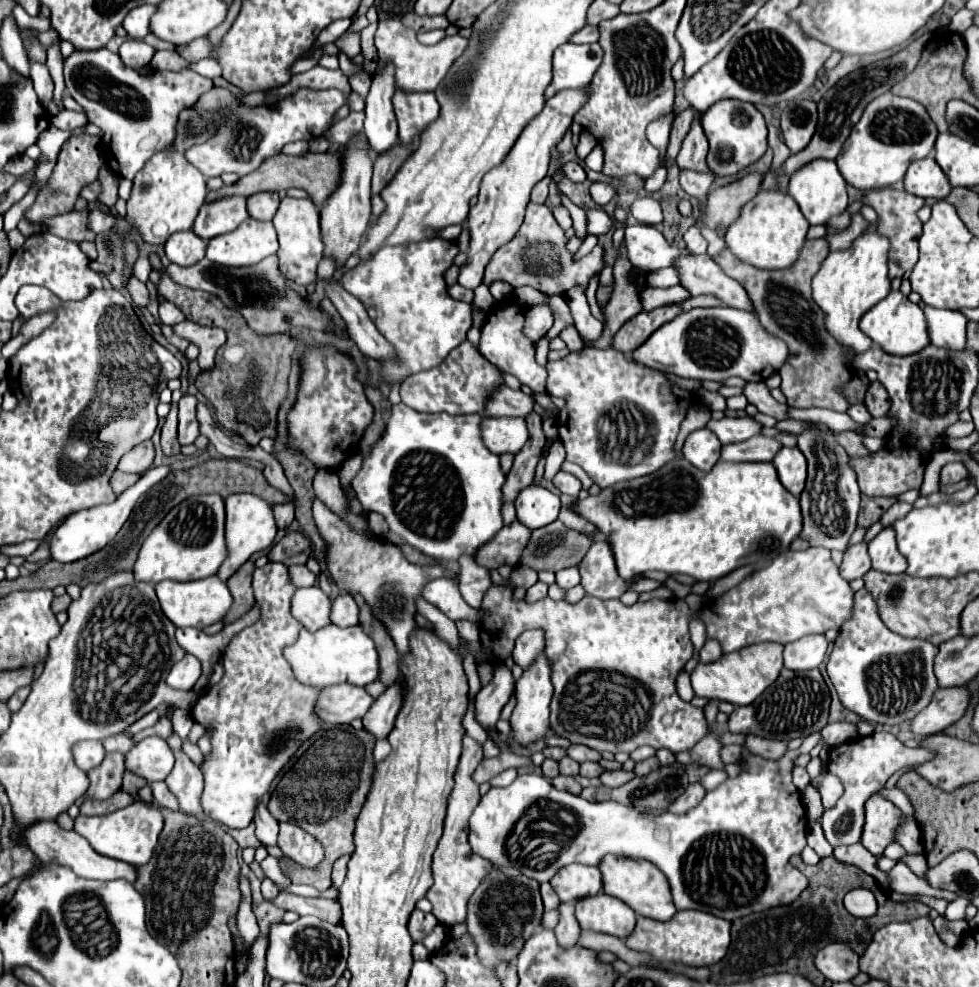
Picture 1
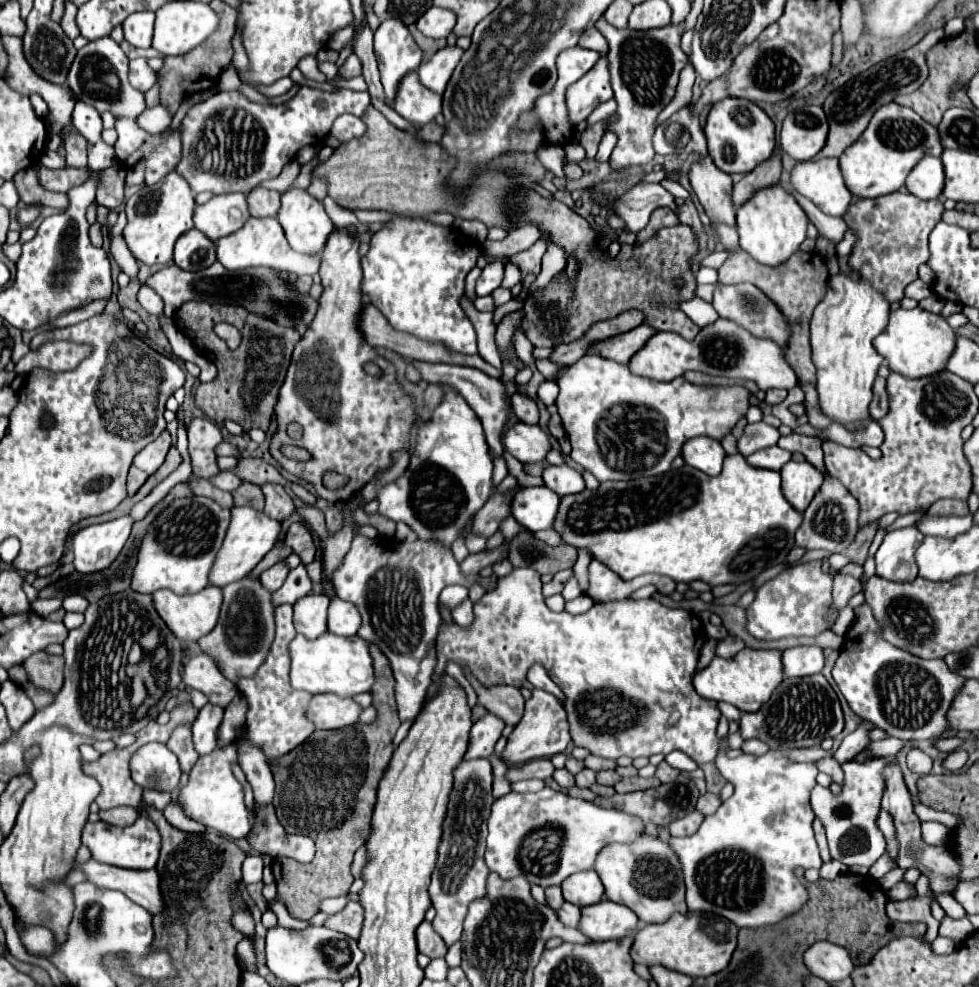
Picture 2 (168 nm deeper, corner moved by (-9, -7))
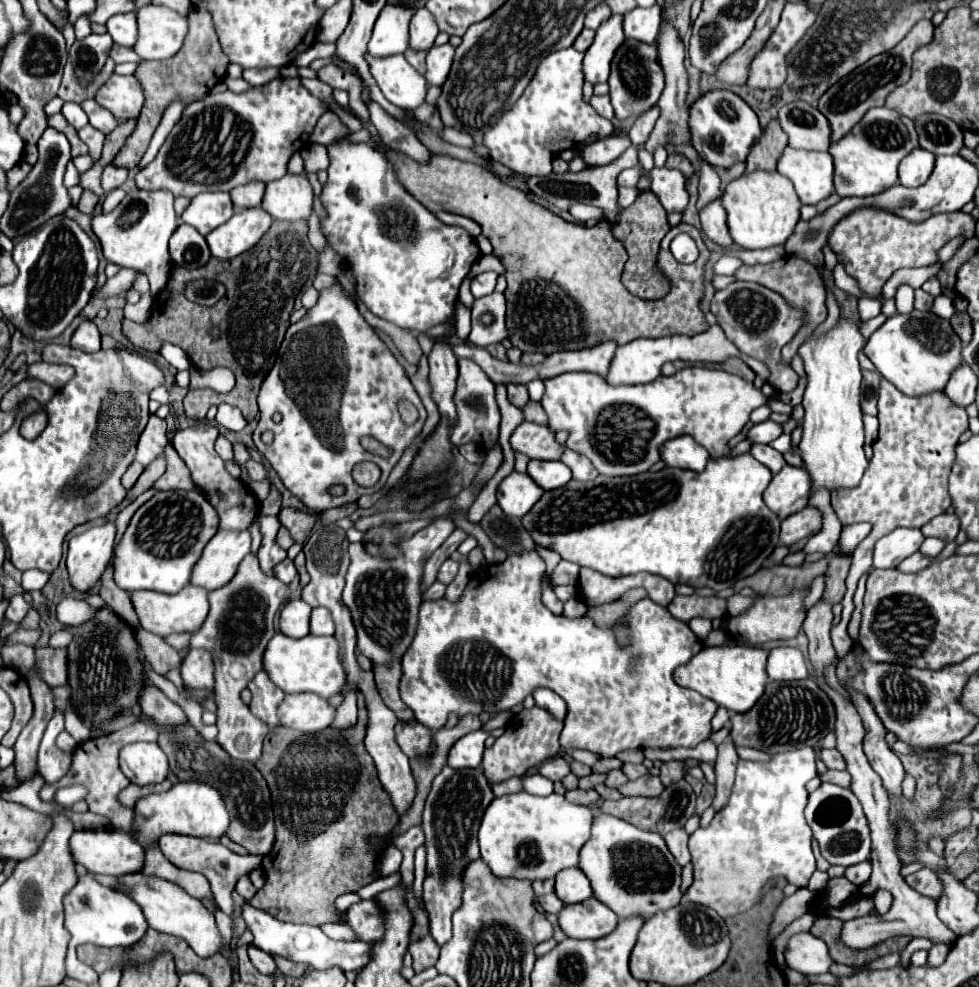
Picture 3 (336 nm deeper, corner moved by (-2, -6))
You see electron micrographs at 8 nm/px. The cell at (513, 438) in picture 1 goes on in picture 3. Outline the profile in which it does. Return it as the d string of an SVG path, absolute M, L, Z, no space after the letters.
M523 422L511 434L513 452L525 454L529 460L559 460L563 446L555 442L555 434L547 426Z

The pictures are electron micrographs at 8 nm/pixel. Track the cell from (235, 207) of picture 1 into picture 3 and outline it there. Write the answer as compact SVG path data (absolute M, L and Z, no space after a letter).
M227 192L197 194L181 214L181 220L193 226L199 234L207 236L217 226L225 224L235 214L231 196Z

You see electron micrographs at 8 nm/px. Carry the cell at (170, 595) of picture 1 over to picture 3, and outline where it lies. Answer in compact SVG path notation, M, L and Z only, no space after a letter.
M187 584L181 592L177 594L161 594L161 592L151 592L151 590L139 590L131 592L131 602L135 606L135 612L139 616L139 624L143 630L159 634L159 636L169 636L169 634L179 634L179 632L197 632L201 624L205 622L205 616L209 614L209 600L207 600L207 590Z

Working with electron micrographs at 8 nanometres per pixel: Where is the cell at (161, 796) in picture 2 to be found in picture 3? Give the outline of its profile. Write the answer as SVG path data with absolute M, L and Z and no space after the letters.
M165 780L165 782L159 782L159 784L149 784L149 786L137 786L137 784L129 784L121 794L119 794L119 800L123 800L123 804L127 806L135 806L137 800L149 796L149 794L159 794L163 790L169 790L171 784Z

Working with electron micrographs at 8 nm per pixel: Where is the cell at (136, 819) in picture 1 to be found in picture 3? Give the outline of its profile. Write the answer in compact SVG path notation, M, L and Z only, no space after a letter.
M107 828L107 830L77 830L73 832L69 846L73 850L75 862L83 864L89 872L97 874L109 874L109 876L123 876L129 872L139 872L145 866L145 850L137 840L131 836L131 832Z

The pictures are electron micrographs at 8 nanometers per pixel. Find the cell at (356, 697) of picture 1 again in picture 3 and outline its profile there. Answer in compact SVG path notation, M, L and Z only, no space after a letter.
M305 692L287 694L279 704L279 720L283 726L299 732L319 732L335 720L337 708L333 708L325 698Z

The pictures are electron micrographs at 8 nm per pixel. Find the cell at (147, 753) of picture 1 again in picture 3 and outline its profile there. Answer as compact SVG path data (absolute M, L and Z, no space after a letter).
M135 742L121 748L119 764L123 774L137 786L163 782L169 772L167 756L159 744L151 742Z

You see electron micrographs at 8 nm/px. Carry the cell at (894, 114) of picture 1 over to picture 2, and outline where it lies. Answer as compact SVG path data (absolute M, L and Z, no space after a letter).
M888 103L874 113L862 137L858 137L858 141L854 141L854 145L850 145L840 155L840 167L844 183L854 197L860 199L882 197L898 191L904 185L912 167L924 155L940 157L940 153L942 145L934 125L928 125L918 113L914 113L908 107L902 107L898 103Z

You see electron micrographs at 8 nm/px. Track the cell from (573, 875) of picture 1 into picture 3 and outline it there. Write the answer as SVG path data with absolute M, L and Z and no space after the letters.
M567 868L555 876L555 894L565 904L577 904L593 896L591 882L581 868Z

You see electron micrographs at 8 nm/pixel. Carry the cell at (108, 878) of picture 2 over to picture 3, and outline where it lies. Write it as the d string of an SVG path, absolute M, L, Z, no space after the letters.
M137 872L137 874L127 874L117 878L115 890L121 890L123 894L127 894L131 900L135 900L141 906L145 920L151 928L183 938L199 956L205 958L221 950L223 940L215 926L213 914L209 914L209 910L201 904L201 900L189 896L177 882L159 880L159 876L145 876Z

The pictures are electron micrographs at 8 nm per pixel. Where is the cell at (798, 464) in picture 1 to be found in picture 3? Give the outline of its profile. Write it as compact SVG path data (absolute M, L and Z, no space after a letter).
M785 464L783 470L773 476L763 498L765 498L765 504L781 520L785 520L789 514L809 504L809 494L811 494L809 472L803 466L795 468L795 466Z

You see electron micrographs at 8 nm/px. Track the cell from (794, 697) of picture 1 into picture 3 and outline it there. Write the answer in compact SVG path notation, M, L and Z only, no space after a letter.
M811 678L793 682L769 682L757 704L743 714L731 716L731 738L735 746L749 746L767 754L789 752L797 748L815 748L835 728L835 708L825 690Z

